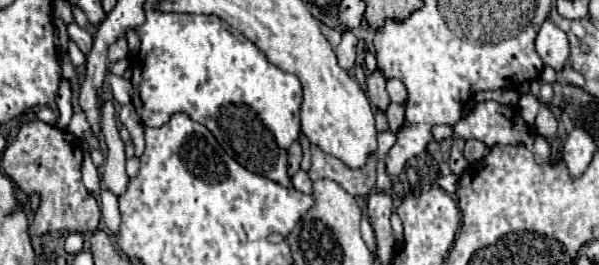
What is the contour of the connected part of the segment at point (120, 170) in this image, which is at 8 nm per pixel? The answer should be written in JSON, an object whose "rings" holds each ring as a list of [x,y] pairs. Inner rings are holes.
{"rings":[[[106,101],[102,109],[102,133],[108,145],[108,157],[104,165],[104,183],[114,195],[122,195],[126,191],[128,175],[124,171],[124,143],[116,129],[116,115],[114,115],[114,103]]]}

